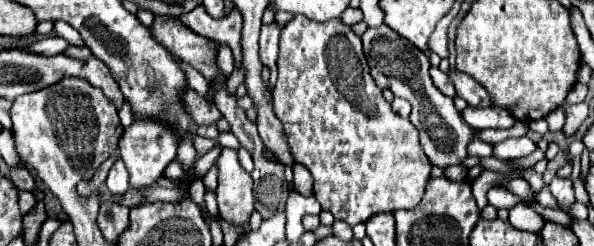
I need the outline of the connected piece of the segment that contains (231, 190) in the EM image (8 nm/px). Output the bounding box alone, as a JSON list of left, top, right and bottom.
[214,147,254,227]

